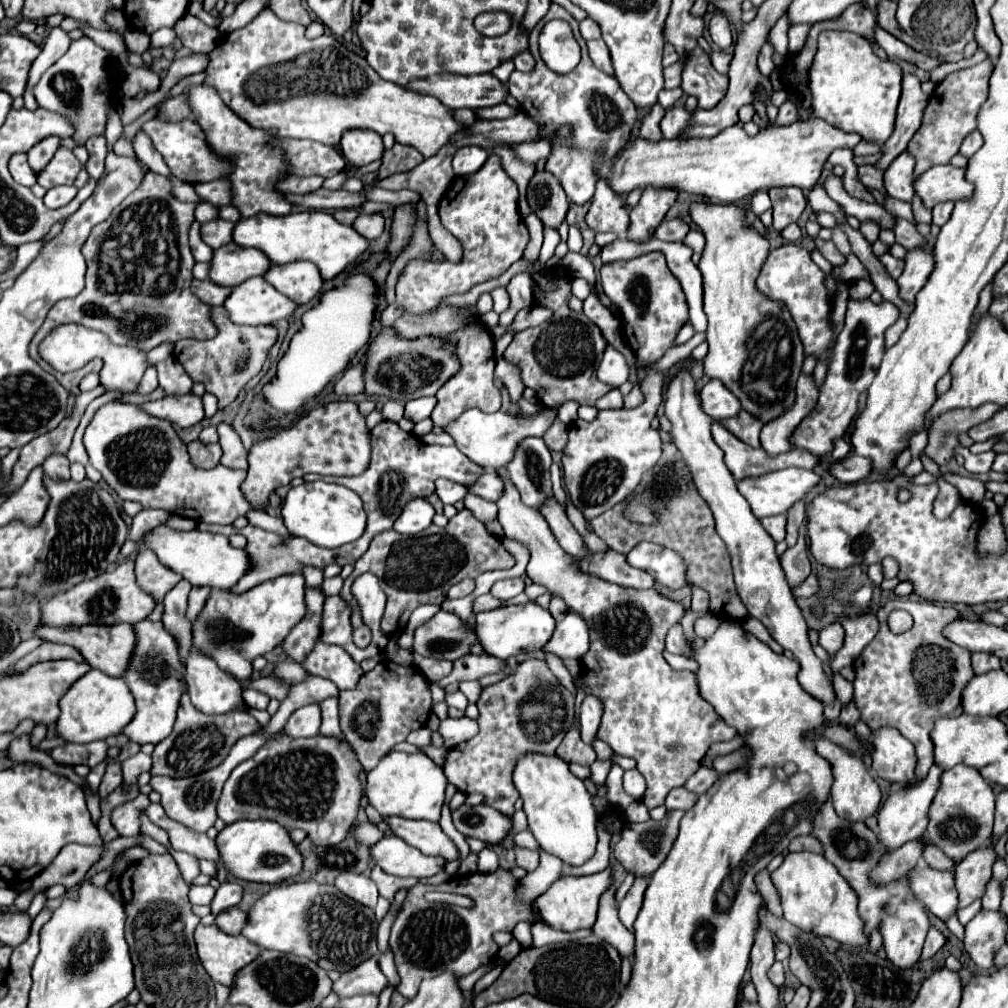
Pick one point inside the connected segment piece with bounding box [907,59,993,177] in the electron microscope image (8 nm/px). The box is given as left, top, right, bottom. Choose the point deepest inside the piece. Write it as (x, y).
(951, 115)

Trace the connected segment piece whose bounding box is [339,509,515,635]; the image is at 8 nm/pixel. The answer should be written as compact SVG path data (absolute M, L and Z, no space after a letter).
M463 509L449 521L445 529L431 525L429 529L417 535L401 535L393 529L379 533L371 541L367 553L355 563L353 573L345 579L339 595L351 607L355 603L351 595L351 583L367 571L377 575L379 585L387 595L387 607L381 617L381 631L385 635L393 635L397 633L397 629L407 625L409 615L419 605L425 603L441 605L447 599L449 585L465 577L475 579L485 571L511 569L513 565L515 565L515 557L505 549L503 541L489 535L483 523L477 521L469 509Z

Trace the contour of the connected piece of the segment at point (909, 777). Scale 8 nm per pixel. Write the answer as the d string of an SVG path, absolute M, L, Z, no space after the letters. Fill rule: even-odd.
M879 729L873 743L873 769L881 779L899 785L911 785L917 781L917 757L911 741L907 741L897 729Z

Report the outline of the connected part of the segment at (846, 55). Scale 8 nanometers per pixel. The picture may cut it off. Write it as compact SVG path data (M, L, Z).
M823 31L819 49L809 69L813 111L829 125L859 133L863 141L885 145L895 129L901 95L901 69L893 61L881 61L867 39L847 31Z

